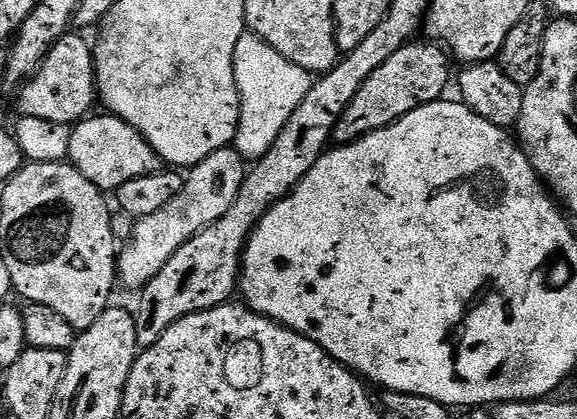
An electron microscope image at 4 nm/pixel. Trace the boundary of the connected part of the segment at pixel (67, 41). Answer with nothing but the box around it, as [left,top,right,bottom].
[17,34,98,126]

